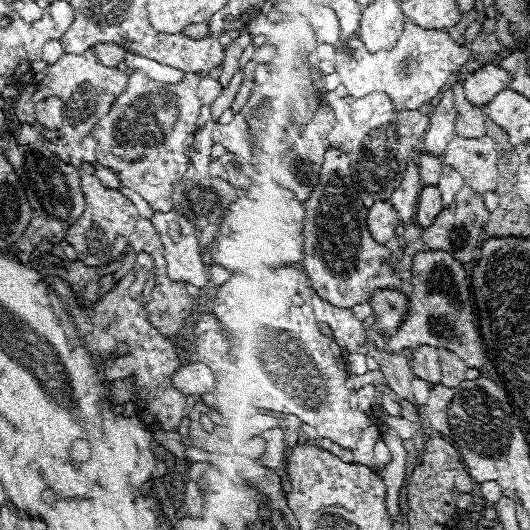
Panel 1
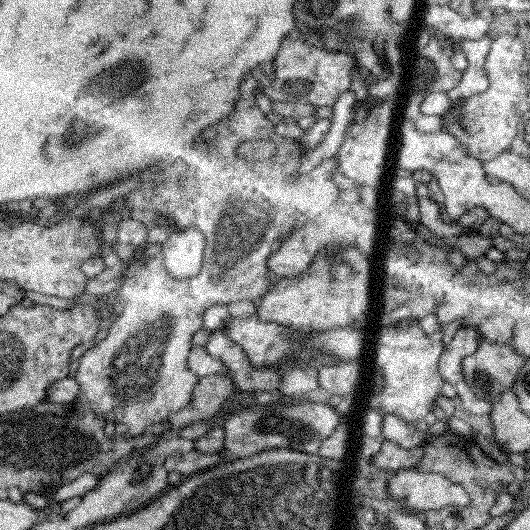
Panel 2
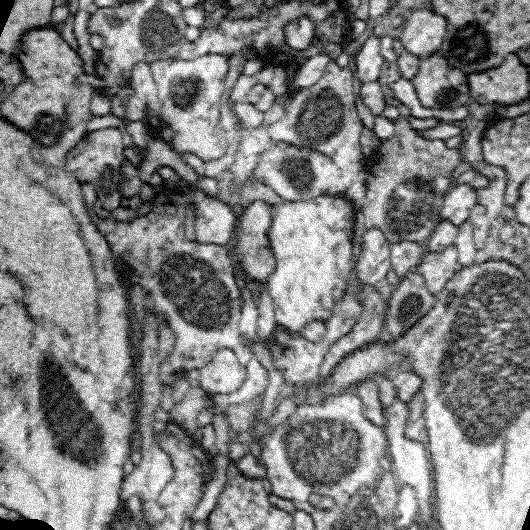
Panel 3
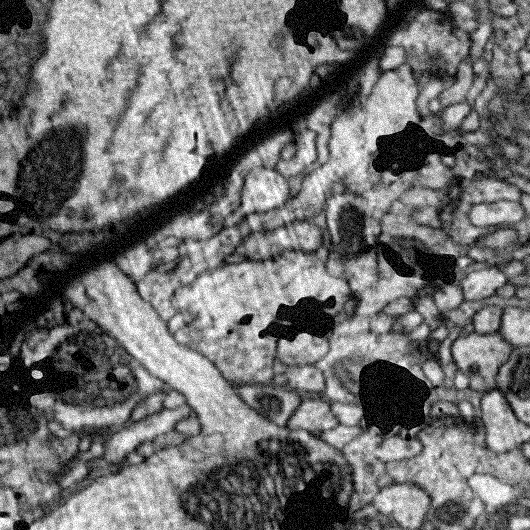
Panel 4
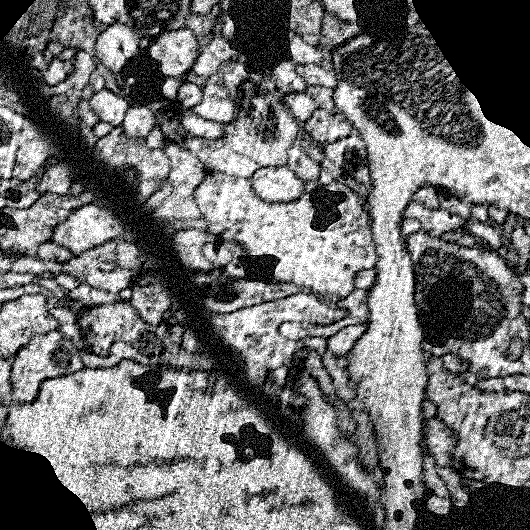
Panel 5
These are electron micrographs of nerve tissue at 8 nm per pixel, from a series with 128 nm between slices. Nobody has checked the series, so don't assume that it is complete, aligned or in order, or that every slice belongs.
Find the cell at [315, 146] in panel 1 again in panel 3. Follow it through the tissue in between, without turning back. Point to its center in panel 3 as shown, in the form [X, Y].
[297, 174]

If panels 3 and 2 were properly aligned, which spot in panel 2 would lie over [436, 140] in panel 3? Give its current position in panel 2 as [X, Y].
[430, 385]

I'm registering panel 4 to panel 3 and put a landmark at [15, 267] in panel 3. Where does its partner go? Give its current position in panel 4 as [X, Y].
[196, 48]

